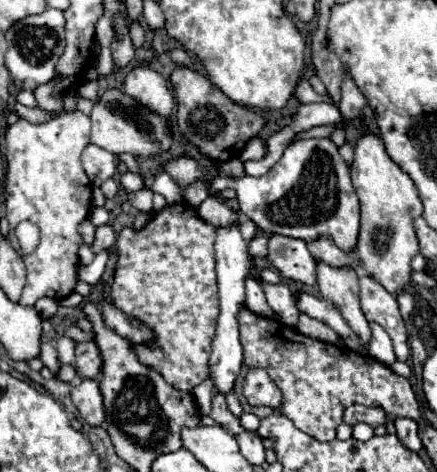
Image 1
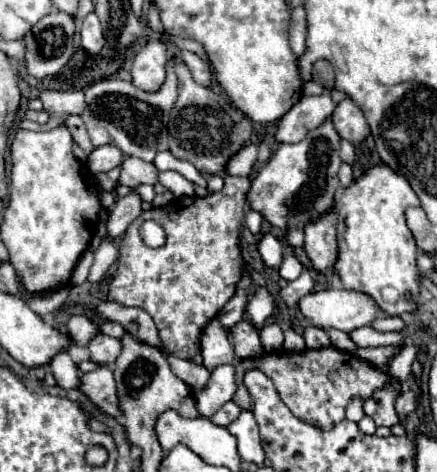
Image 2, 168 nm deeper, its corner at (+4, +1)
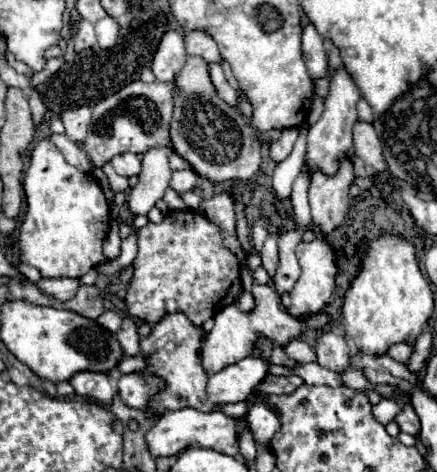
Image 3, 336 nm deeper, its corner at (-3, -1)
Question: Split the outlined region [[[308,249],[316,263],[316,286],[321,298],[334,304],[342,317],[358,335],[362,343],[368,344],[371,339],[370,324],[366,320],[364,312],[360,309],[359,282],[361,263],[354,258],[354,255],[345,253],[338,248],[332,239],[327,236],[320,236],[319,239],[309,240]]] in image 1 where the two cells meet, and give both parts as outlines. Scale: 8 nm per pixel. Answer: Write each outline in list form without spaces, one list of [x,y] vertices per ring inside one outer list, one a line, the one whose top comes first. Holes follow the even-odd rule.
[[[327,236],[309,240],[307,245],[313,259],[317,262],[328,263],[328,266],[332,267],[349,266],[357,271],[361,269],[361,263],[354,258],[354,255],[342,251]]]
[[[316,263],[316,286],[321,298],[334,304],[362,343],[368,344],[371,330],[360,309],[359,282],[360,273],[352,267]]]

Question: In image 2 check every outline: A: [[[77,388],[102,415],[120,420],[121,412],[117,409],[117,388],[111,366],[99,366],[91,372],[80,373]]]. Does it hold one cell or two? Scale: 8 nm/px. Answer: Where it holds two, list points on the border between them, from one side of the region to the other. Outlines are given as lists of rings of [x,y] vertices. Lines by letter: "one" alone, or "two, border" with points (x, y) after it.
A: one

